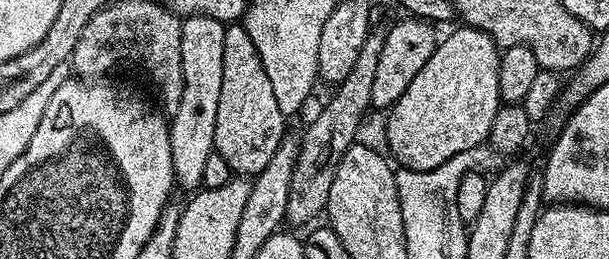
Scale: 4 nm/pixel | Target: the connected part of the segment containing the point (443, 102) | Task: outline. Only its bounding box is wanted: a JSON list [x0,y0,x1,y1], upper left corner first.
[387,28,502,170]

